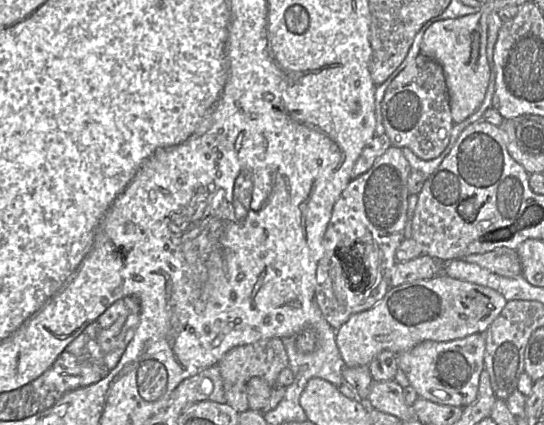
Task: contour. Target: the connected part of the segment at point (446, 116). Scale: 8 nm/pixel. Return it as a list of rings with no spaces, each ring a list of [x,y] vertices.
[[[419,54],[388,86],[381,113],[385,134],[393,146],[408,147],[424,160],[438,157],[447,147],[454,125],[442,66],[430,56]]]

